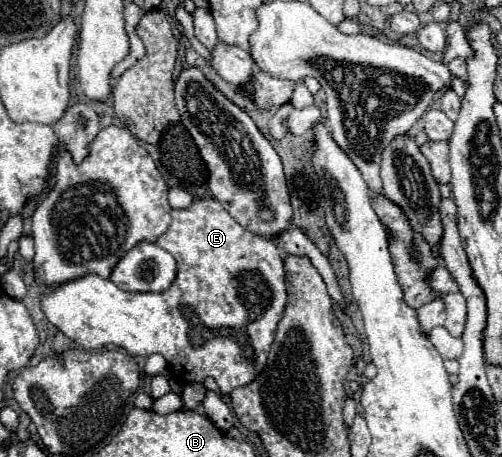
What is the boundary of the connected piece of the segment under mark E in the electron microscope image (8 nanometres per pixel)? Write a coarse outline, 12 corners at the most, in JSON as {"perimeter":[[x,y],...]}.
{"perimeter":[[213,198],[173,210],[169,290],[87,274],[43,296],[85,350],[253,382],[283,260]]}

